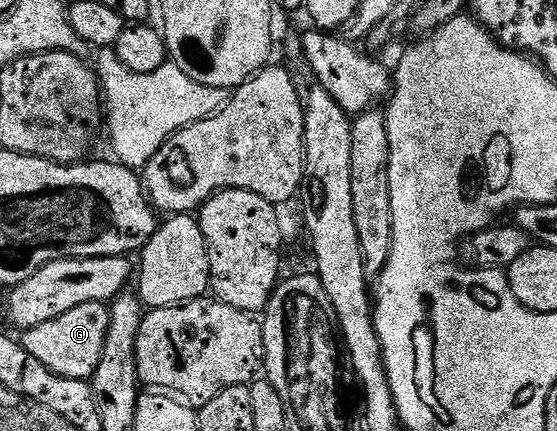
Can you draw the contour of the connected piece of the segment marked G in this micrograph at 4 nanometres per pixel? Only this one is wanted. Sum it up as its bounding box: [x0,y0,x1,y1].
[21,303,110,382]

